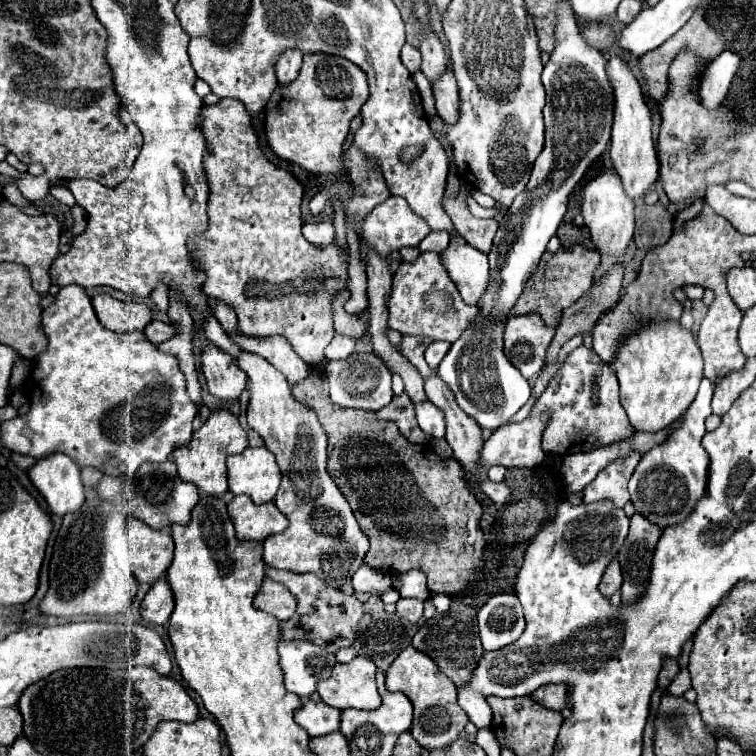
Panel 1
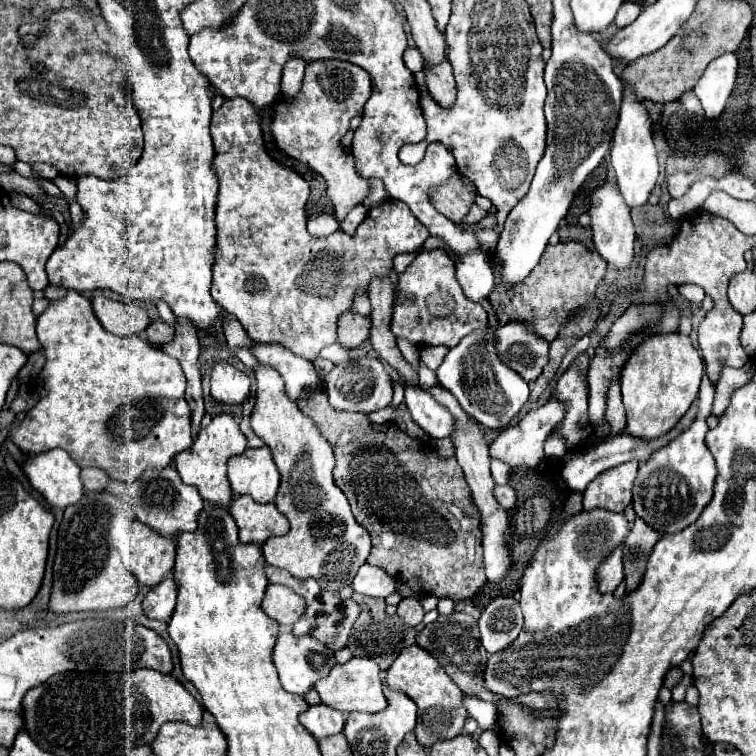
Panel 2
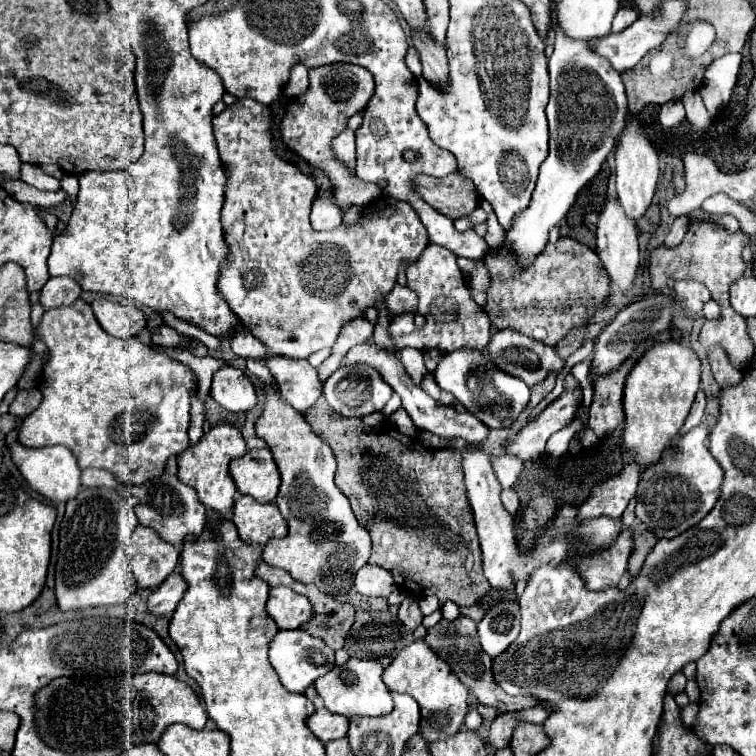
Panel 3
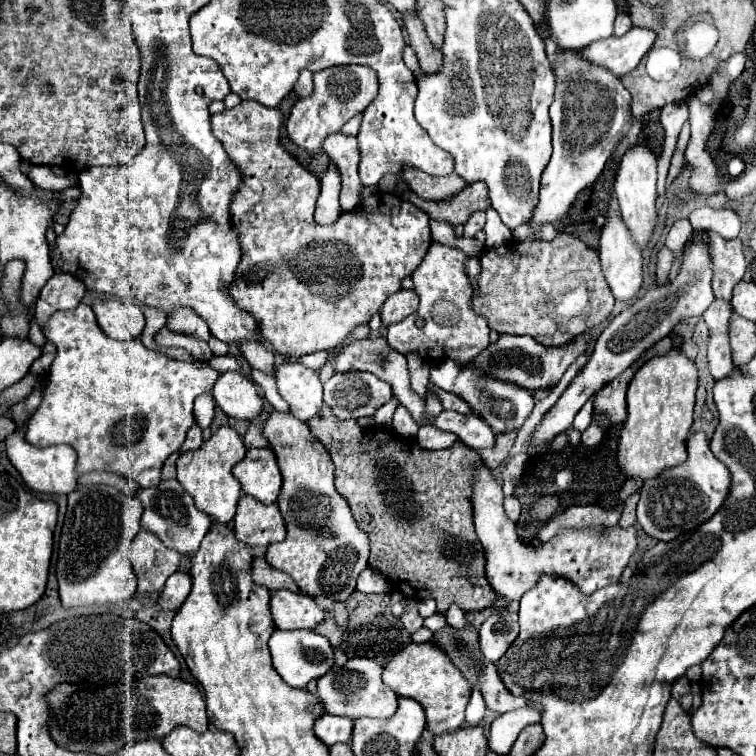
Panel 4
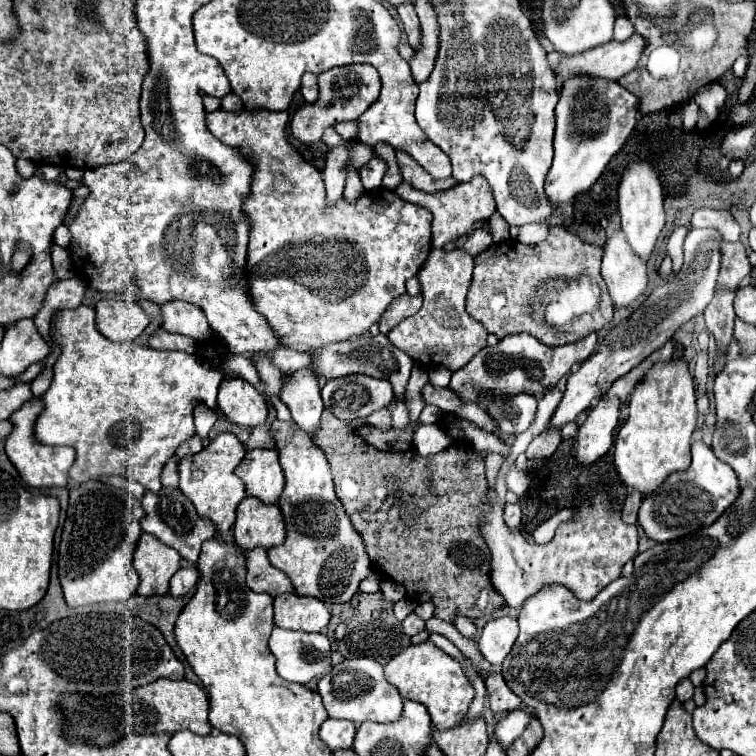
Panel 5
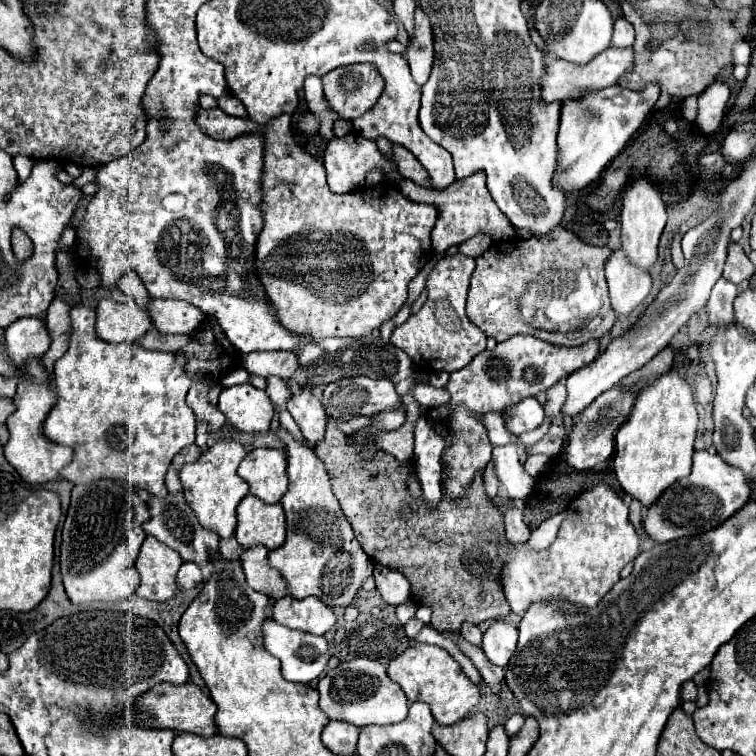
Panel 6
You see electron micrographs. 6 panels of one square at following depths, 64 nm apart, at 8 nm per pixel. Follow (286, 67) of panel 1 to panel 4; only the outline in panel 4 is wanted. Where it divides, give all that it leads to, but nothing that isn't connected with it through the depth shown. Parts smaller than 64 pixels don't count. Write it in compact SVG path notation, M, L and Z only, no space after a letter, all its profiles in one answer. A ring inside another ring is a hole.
M302 70L300 72L292 92L298 94L298 96L310 96L312 94L312 72L310 70Z

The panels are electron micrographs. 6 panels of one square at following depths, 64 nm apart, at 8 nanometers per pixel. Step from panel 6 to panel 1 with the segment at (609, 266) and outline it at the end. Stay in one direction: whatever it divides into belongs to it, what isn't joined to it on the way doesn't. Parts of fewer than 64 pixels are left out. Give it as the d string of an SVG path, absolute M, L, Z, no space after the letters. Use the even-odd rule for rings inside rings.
M602 168L592 180L586 182L586 186L582 188L580 212L584 216L584 224L588 226L596 248L604 254L620 258L626 252L626 246L634 234L634 200L626 196L622 180L618 180L614 168Z

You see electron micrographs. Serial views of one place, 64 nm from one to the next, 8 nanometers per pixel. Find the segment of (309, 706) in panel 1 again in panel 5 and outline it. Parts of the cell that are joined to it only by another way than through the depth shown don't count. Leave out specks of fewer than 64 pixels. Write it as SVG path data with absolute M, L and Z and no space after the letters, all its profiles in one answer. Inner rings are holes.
M326 718L320 726L320 738L328 744L330 750L352 748L354 734L356 734L356 724L348 722L348 720Z

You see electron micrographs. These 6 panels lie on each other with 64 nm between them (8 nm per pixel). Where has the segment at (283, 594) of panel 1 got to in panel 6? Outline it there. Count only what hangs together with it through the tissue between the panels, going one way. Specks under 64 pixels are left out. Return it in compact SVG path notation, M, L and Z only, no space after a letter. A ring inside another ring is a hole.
M284 596L274 602L272 610L274 610L274 620L278 624L310 632L316 636L326 634L336 622L332 610L314 596L302 600L296 600L294 596Z

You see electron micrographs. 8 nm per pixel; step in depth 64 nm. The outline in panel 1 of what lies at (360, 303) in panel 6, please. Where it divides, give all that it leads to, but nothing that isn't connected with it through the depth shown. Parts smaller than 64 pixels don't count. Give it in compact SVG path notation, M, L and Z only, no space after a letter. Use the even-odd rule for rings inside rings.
M222 98L218 104L202 106L200 132L206 144L206 156L202 168L210 188L208 196L208 226L202 236L190 240L190 256L202 268L206 280L202 292L208 298L228 302L238 314L238 328L248 336L272 336L282 334L294 346L296 354L308 364L320 364L324 350L334 336L330 298L336 290L346 288L346 266L342 252L336 244L320 250L310 246L302 236L300 204L304 190L300 182L286 170L276 168L266 160L258 148L256 134L252 130L250 114L242 102L234 98ZM390 196L388 200L384 200L382 204L378 204L368 218L362 224L362 238L366 240L360 246L360 256L364 260L364 252L368 248L374 248L380 256L390 256L392 252L400 250L402 246L418 246L420 240L430 232L430 226L412 212L412 208L408 208L406 200L402 200L402 196Z

